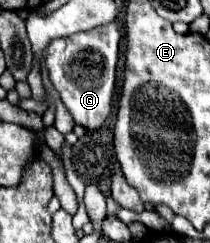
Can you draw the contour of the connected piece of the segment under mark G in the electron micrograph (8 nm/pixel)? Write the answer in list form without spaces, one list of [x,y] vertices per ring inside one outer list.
[[[109,22],[105,26],[97,26],[87,32],[79,32],[67,38],[57,38],[49,44],[49,52],[47,52],[49,78],[55,90],[59,92],[63,104],[71,112],[75,124],[81,124],[87,130],[97,130],[111,114],[119,40],[121,34],[117,24]]]

